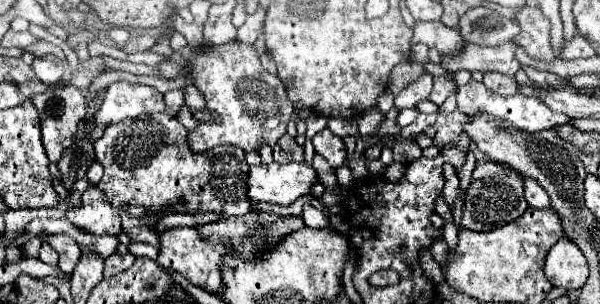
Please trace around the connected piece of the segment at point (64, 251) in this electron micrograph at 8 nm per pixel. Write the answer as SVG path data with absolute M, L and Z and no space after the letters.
M48 235L44 241L50 243L52 249L58 253L58 257L60 257L58 267L64 273L72 273L74 267L76 267L76 263L78 263L78 259L80 259L80 255L82 255L82 251L74 243L74 239L70 239L66 235Z

